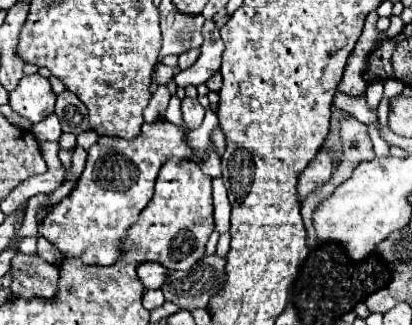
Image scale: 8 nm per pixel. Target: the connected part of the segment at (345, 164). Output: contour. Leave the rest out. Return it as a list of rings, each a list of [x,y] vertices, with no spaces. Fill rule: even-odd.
[[[346,116],[340,120],[340,140],[342,140],[342,158],[334,174],[338,172],[348,178],[362,160],[374,158],[372,140],[368,128],[362,122],[358,122],[354,116]]]

